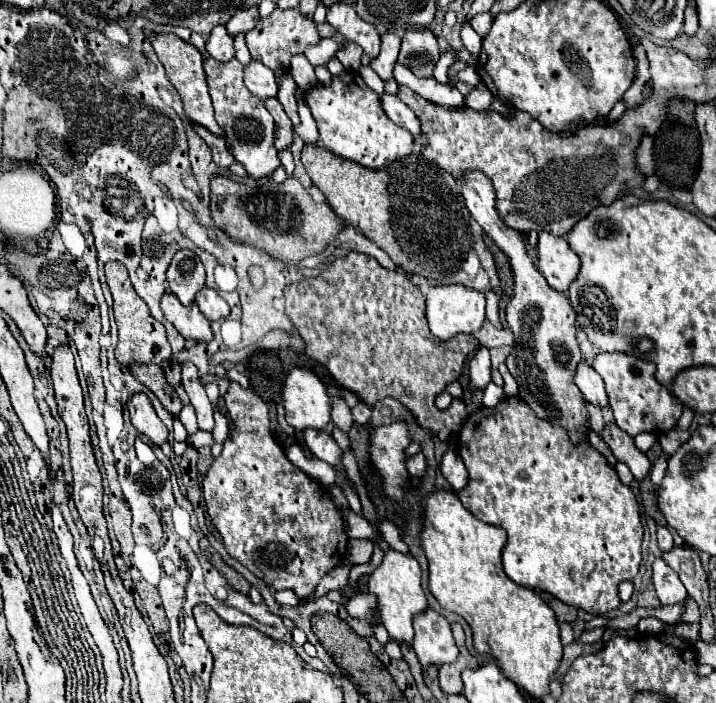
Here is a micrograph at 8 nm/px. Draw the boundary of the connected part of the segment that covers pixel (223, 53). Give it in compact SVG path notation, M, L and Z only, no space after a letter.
M215 26L207 38L207 52L215 60L231 60L235 56L233 38L227 34L225 26Z

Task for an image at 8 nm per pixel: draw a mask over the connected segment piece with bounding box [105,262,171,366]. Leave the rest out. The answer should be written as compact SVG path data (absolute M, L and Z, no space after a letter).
M107 262L105 276L107 276L107 284L113 294L113 302L115 302L113 314L115 314L115 322L119 328L119 344L115 348L115 358L123 366L131 366L135 362L145 362L145 364L153 362L153 364L163 366L163 362L167 362L167 358L171 356L171 346L165 338L165 328L149 314L147 304L135 294L127 268L121 262Z

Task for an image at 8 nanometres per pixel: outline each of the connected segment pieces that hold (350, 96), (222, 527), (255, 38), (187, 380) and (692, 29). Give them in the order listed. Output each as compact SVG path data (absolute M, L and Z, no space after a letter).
M359 72L333 76L329 86L315 84L305 92L305 102L317 122L319 142L335 156L357 162L365 168L383 168L413 152L413 138L401 126L395 126L381 108L379 96L365 84Z
M231 382L231 384L229 384L229 392L225 394L225 406L227 406L229 418L231 418L231 422L233 422L233 428L231 428L231 432L229 432L229 438L227 438L225 444L223 444L221 456L215 458L215 462L213 462L211 468L207 470L207 474L205 474L205 478L203 478L203 484L201 484L207 514L211 516L213 526L219 530L227 552L229 552L235 560L239 560L241 564L249 566L249 570L251 570L255 576L259 576L267 586L271 586L271 588L275 588L275 590L285 590L285 588L289 588L289 590L293 590L299 598L305 598L305 596L309 596L309 594L315 590L315 586L319 584L319 580L321 580L329 570L333 570L333 568L341 562L341 558L345 558L349 536L347 536L347 532L345 532L343 516L341 516L341 512L335 508L335 504L333 504L331 494L327 492L327 488L323 488L323 486L319 486L315 480L307 478L307 474L303 474L303 470L299 470L297 466L293 466L293 464L287 460L285 452L281 450L281 446L279 446L277 439L273 436L274 434L271 431L269 409L266 402L263 402L253 390L245 390L245 388L241 388L237 382Z
M275 8L267 18L261 18L257 22L257 26L253 30L249 30L245 34L247 40L247 48L251 52L251 56L259 62L263 62L265 66L269 66L277 76L283 76L289 68L289 60L293 54L303 52L307 46L315 44L321 40L317 26L313 20L307 20L299 8L291 8L291 10L281 10Z
M185 362L181 364L181 376L183 376L183 386L185 386L185 392L189 394L189 400L197 412L197 422L199 422L199 428L205 430L205 432L211 432L213 430L213 406L205 394L205 388L203 384L199 382L199 376L197 376L197 368L195 364L191 362Z
M687 6L687 10L685 10L685 32L687 32L687 34L695 34L697 28L699 28L697 12L695 12L691 6Z

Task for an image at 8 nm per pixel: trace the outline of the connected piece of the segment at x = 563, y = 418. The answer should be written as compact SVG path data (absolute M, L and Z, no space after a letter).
M473 172L465 176L463 198L473 216L485 230L485 234L503 250L509 258L513 270L513 298L507 304L507 324L515 334L515 346L507 356L507 368L519 384L519 398L523 398L539 418L551 422L553 426L567 428L571 442L581 442L589 428L585 398L575 386L575 368L581 362L581 350L575 338L575 312L569 304L569 298L563 292L551 290L543 274L539 274L533 264L523 234L511 230L501 222L495 212L495 190L491 182Z

